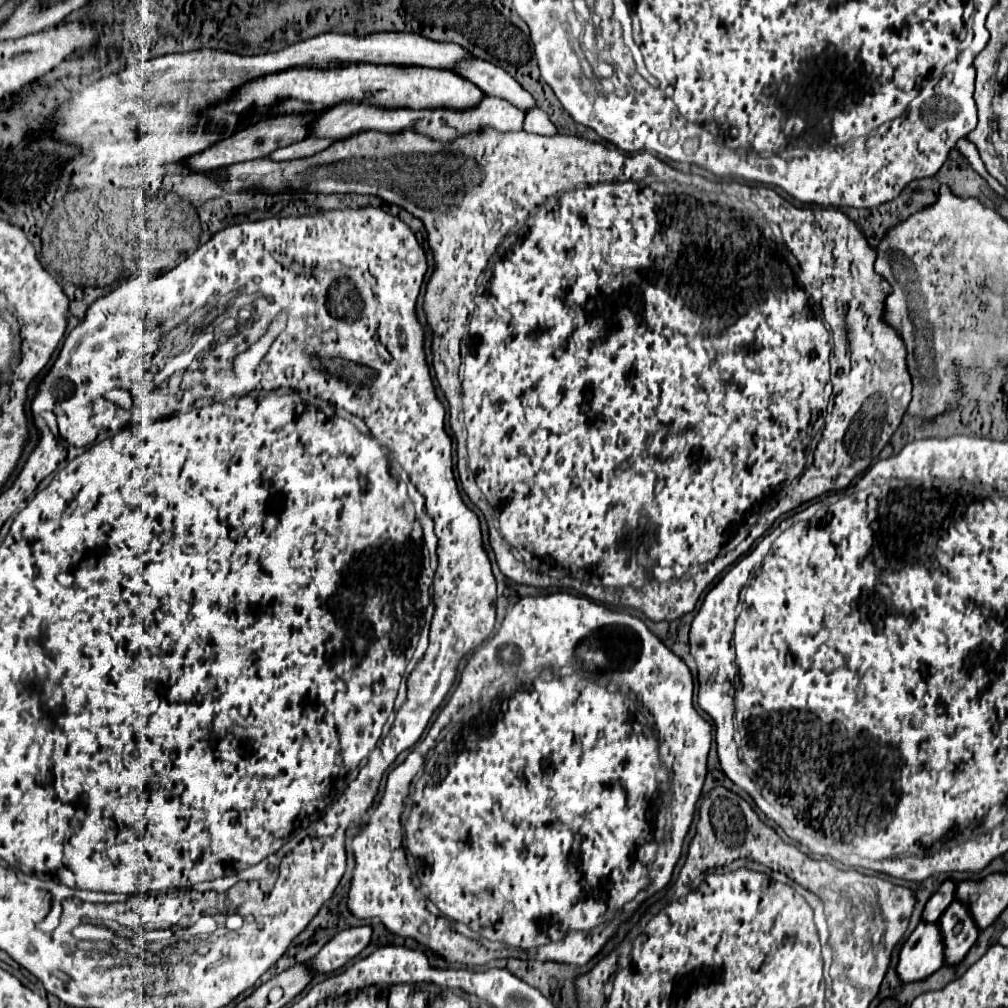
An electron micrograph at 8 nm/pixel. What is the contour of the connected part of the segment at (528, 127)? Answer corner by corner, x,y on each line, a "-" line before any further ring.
538,106
526,110
522,130
524,132
532,132
532,134
544,134
544,136
556,134
556,126
548,120
548,114
544,110
540,110

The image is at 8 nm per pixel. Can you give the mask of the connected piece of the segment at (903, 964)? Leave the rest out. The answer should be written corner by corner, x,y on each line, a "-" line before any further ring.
920,922
898,952
896,974
902,984
920,982
932,976
944,964
944,946
940,944
938,924

